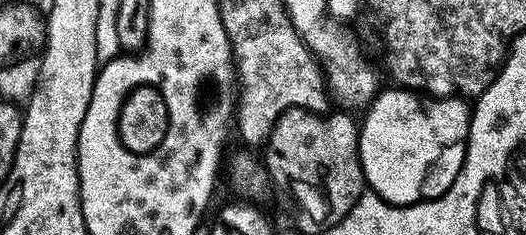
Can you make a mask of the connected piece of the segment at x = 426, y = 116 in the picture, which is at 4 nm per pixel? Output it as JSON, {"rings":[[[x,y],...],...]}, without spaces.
{"rings":[[[393,88],[379,91],[372,103],[365,109],[364,122],[360,124],[360,165],[367,187],[389,204],[417,203],[423,197],[423,190],[430,177],[433,191],[444,191],[454,182],[464,161],[463,145],[467,141],[471,105],[458,94],[421,101],[411,89]]]}

